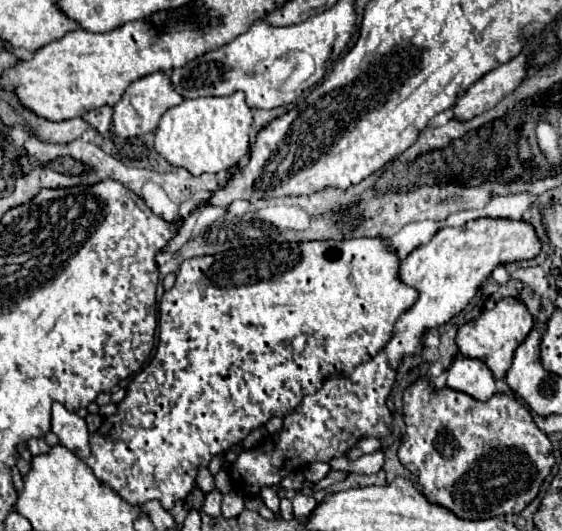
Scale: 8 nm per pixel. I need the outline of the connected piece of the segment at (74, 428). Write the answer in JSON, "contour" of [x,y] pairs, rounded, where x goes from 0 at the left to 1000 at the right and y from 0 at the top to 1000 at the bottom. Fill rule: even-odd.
{"contour":[[[93,761],[93,814],[103,821],[107,836],[132,851],[139,863],[153,866],[160,859],[157,806],[149,787],[132,776],[121,776],[110,761]]]}

